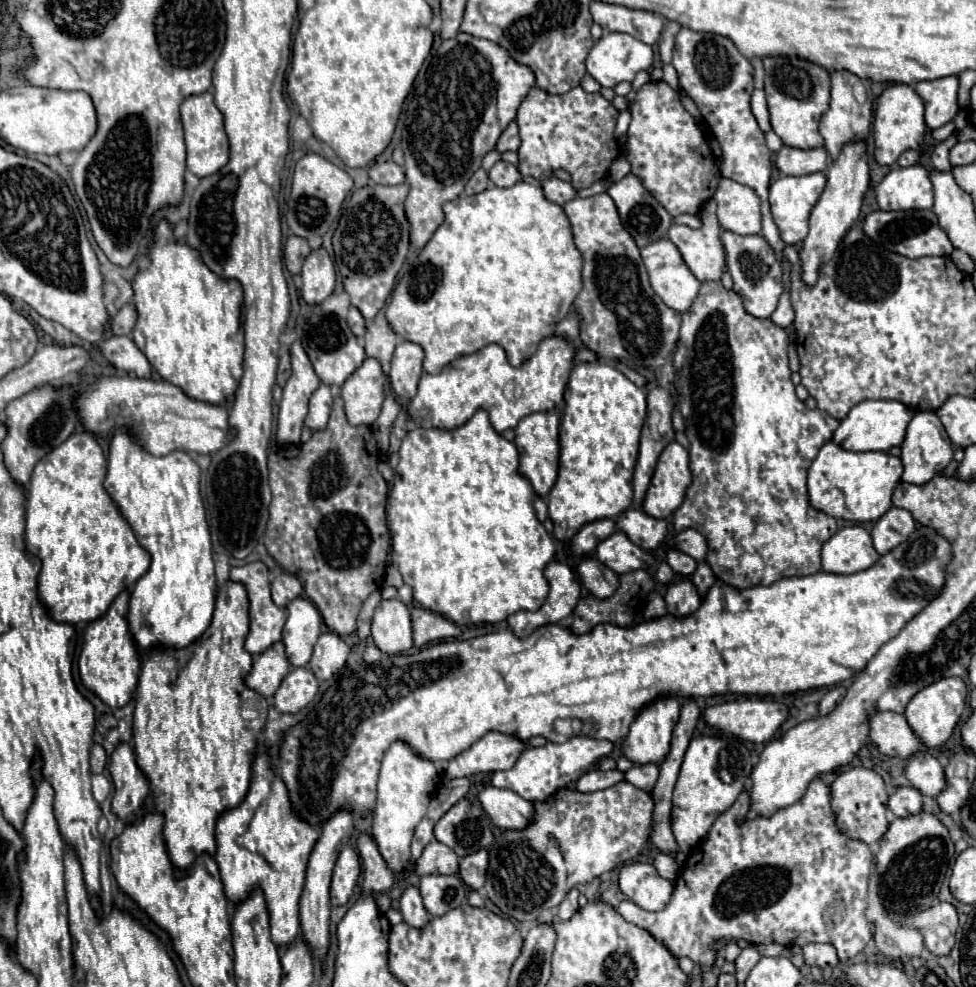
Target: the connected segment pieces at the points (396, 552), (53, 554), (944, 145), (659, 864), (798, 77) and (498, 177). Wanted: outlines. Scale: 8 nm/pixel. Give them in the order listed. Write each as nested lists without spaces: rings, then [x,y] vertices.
[[[478,409],[464,425],[456,429],[412,429],[400,445],[400,461],[396,467],[396,479],[388,495],[386,505],[386,517],[388,517],[388,529],[392,535],[392,565],[396,565],[404,577],[404,583],[412,587],[414,601],[420,603],[424,609],[430,609],[434,613],[444,615],[446,619],[454,621],[456,625],[478,625],[478,623],[500,623],[508,615],[518,611],[536,611],[546,601],[548,595],[548,581],[544,579],[544,567],[554,557],[554,543],[544,529],[544,525],[536,519],[534,513],[534,491],[530,483],[518,473],[518,451],[514,443],[506,441],[500,433],[494,431],[494,427],[488,421],[488,413],[484,409]]]
[[[88,431],[70,435],[32,471],[26,549],[42,559],[38,593],[54,621],[74,625],[102,617],[114,597],[132,587],[150,567],[150,553],[138,545],[126,517],[102,487],[104,475],[104,451]]]
[[[952,135],[952,137],[948,137],[946,141],[942,141],[942,143],[936,145],[936,149],[932,151],[934,169],[938,169],[938,171],[942,171],[942,173],[946,173],[946,171],[952,169],[950,161],[948,161],[948,151],[950,151],[950,147],[952,147],[954,143],[956,143],[956,135]]]
[[[656,853],[654,867],[668,881],[676,881],[678,875],[680,875],[680,867],[678,867],[678,863],[674,861],[674,857],[670,853]]]
[[[766,57],[764,69],[766,69],[764,91],[768,93],[766,99],[768,99],[774,133],[788,147],[796,147],[796,149],[824,147],[822,135],[818,133],[818,123],[822,113],[826,113],[826,109],[830,107],[828,71],[810,61],[800,61],[794,57]]]
[[[498,161],[490,171],[488,171],[488,177],[490,181],[496,185],[496,187],[512,187],[514,183],[518,183],[522,179],[522,175],[518,173],[516,165],[510,165],[510,163],[504,163],[504,161]]]

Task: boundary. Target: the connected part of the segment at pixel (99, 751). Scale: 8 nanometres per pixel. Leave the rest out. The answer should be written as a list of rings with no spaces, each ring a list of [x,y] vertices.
[[[92,745],[90,749],[90,771],[92,773],[102,773],[106,767],[106,751],[102,745]]]

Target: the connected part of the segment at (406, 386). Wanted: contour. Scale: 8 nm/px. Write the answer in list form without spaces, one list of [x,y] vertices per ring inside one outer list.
[[[400,341],[396,345],[390,369],[390,385],[400,399],[414,399],[418,381],[422,375],[424,349],[412,341]]]

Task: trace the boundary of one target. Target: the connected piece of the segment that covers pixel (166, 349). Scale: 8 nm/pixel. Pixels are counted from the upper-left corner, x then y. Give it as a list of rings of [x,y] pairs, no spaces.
[[[168,219],[158,221],[154,227],[154,243],[148,249],[148,267],[140,269],[132,281],[134,289],[134,307],[138,313],[134,325],[134,343],[152,363],[152,367],[168,383],[186,391],[192,399],[208,403],[224,403],[234,397],[238,381],[242,377],[242,355],[244,355],[244,337],[242,337],[242,287],[238,281],[226,281],[206,269],[198,249],[190,247],[184,241],[178,241]]]

